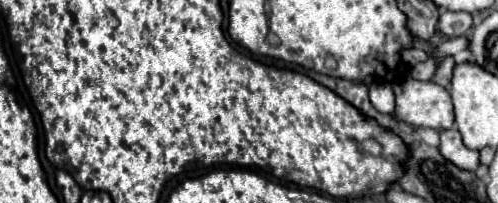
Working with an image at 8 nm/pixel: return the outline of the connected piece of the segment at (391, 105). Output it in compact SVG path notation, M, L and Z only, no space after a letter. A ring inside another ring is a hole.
M373 82L369 84L369 96L371 96L371 104L383 112L383 114L393 114L395 110L395 96L393 96L393 88L387 82Z

